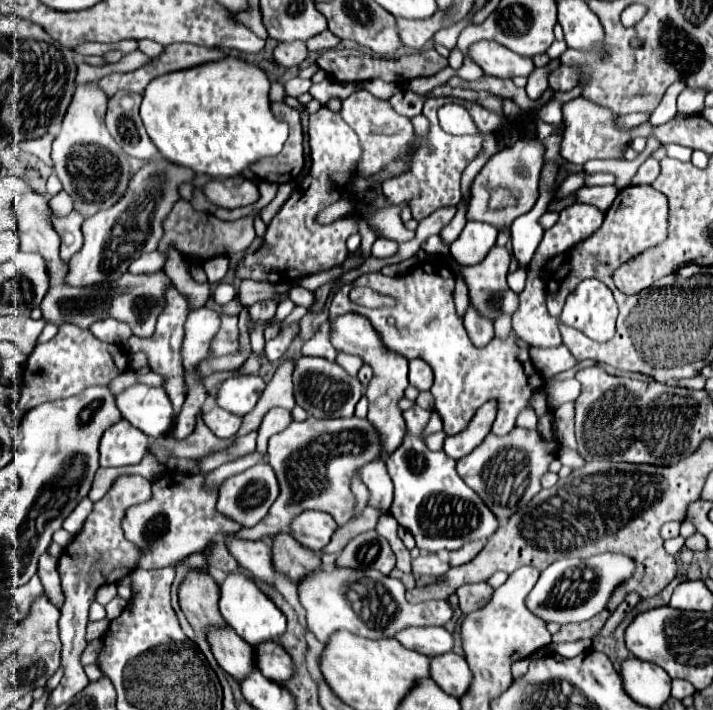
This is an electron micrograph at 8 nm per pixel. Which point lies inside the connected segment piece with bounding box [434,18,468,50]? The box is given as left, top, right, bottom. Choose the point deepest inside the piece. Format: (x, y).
(447, 38)

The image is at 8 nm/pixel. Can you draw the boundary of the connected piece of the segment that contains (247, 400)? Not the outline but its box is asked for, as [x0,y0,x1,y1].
[216,376,264,416]

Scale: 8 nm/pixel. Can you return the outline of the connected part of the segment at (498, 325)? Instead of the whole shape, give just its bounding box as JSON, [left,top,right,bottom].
[494,314,512,338]

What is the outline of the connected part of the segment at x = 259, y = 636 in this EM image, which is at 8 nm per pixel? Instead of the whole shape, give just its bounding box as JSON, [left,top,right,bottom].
[220,572,286,646]

